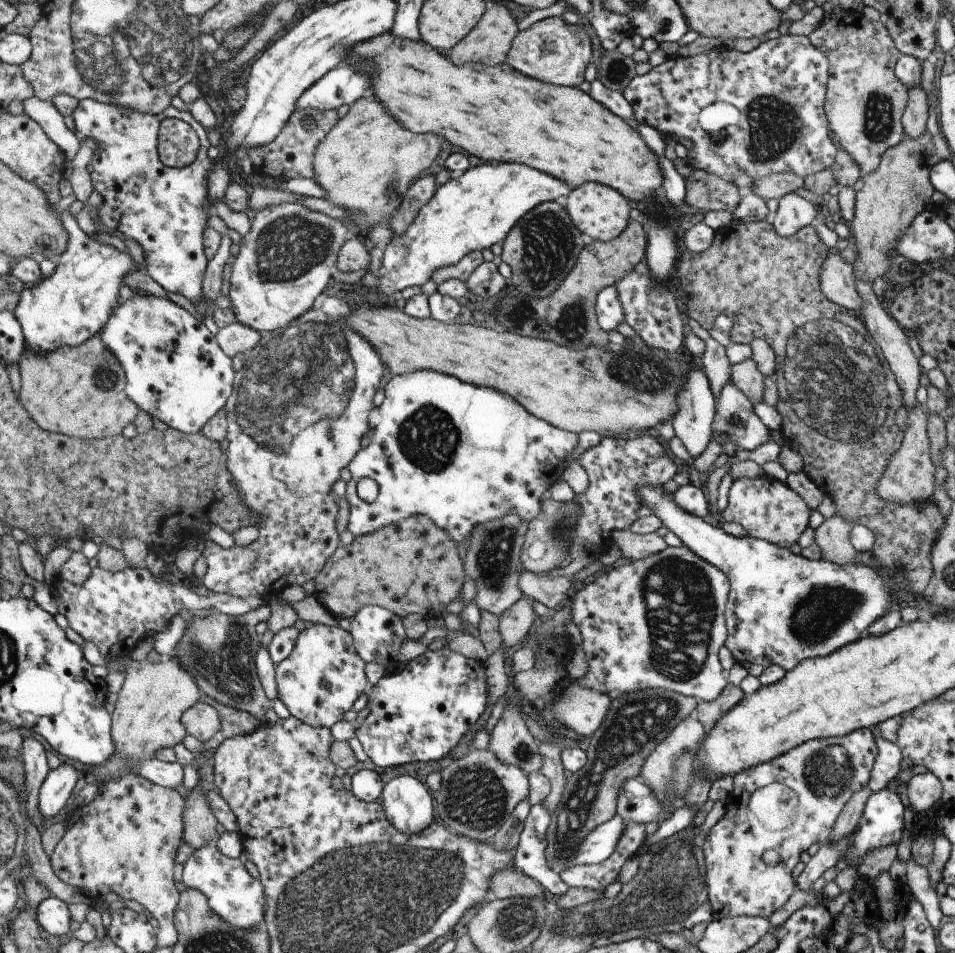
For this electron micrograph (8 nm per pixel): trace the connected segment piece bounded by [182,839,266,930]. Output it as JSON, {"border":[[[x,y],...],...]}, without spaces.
{"border":[[[217,840],[209,842],[197,850],[194,850],[192,856],[183,864],[183,878],[187,888],[202,890],[209,898],[212,909],[224,918],[229,924],[241,927],[245,930],[251,930],[255,927],[264,925],[266,922],[266,890],[260,879],[256,880],[247,872],[245,864],[239,859],[232,859],[223,854],[216,845]]]}

